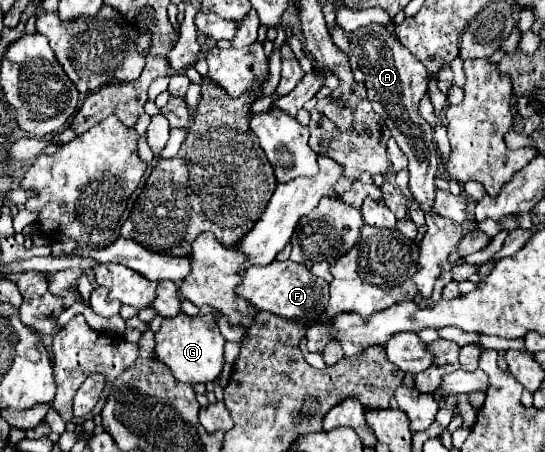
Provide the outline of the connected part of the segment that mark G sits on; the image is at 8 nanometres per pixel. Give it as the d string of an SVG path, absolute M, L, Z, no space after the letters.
M179 313L177 317L163 319L161 329L155 333L155 355L159 361L163 361L173 377L181 383L209 383L213 381L225 361L223 361L223 345L225 339L219 333L219 327L215 323L215 317L211 313L207 315L195 315L189 317L185 313Z

